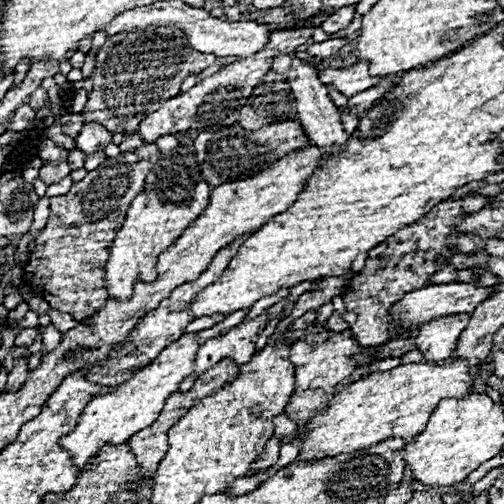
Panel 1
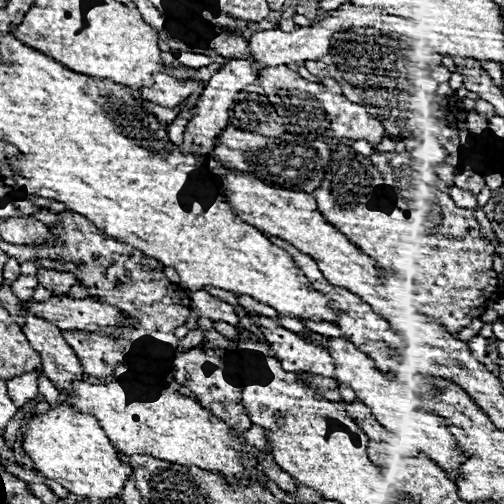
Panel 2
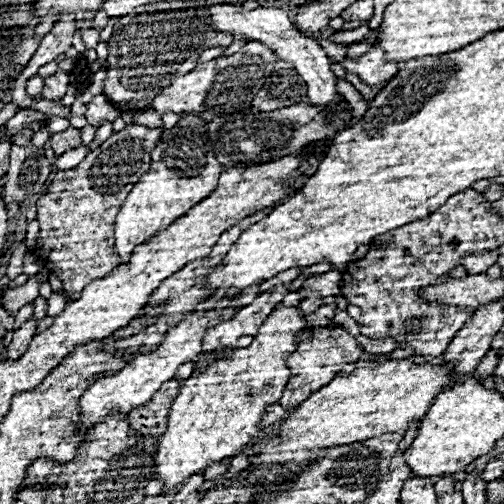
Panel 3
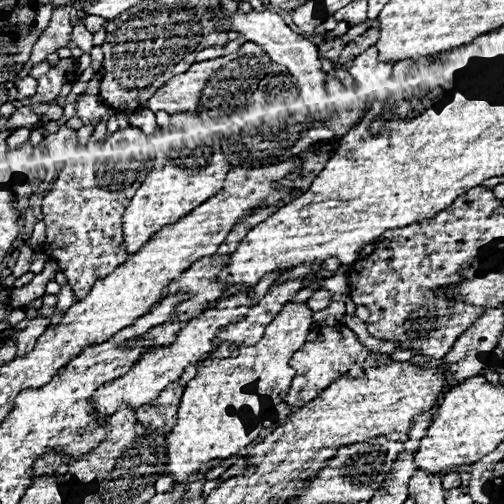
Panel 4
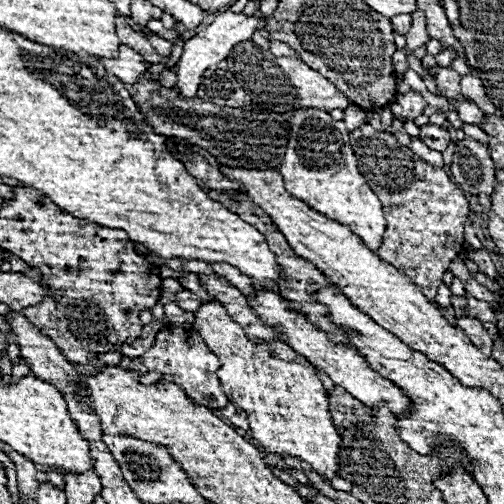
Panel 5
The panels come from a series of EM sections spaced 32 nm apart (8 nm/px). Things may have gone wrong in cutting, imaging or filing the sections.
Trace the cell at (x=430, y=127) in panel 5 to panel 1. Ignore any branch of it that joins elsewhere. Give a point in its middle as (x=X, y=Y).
(x=51, y=172)

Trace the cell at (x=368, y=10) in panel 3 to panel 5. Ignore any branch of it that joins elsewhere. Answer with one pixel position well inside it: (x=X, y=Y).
(x=142, y=12)

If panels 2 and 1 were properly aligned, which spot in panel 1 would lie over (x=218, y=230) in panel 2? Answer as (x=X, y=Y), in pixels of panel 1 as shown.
(x=310, y=219)

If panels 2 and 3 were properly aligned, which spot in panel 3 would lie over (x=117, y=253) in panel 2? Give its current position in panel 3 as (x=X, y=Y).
(x=416, y=231)

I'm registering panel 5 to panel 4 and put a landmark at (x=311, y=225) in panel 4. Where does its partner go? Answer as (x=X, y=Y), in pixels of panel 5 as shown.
(x=198, y=226)

